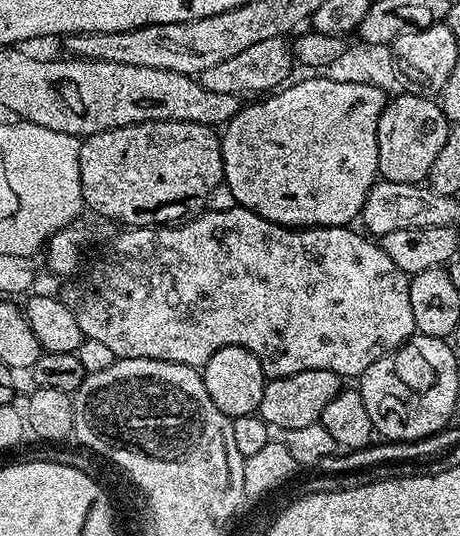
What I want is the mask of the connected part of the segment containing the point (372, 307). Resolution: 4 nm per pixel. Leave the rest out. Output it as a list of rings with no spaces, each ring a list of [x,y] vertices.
[[[232,207],[217,209],[214,213],[205,211],[196,219],[174,224],[172,227],[133,227],[121,234],[86,267],[76,275],[70,276],[65,290],[59,293],[65,306],[75,315],[82,334],[91,339],[99,339],[106,347],[111,347],[114,358],[134,357],[135,359],[155,359],[170,361],[176,365],[190,365],[200,370],[223,347],[244,347],[259,359],[266,378],[286,377],[299,371],[335,371],[342,379],[360,378],[371,367],[371,363],[387,355],[392,349],[399,348],[415,333],[415,315],[411,315],[410,274],[395,267],[391,255],[382,249],[372,236],[364,232],[356,233],[356,228],[343,225],[322,225],[320,227],[290,227],[271,223],[255,211]]]

